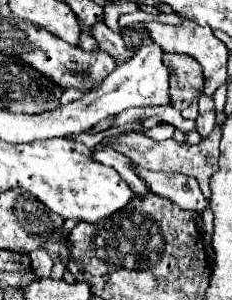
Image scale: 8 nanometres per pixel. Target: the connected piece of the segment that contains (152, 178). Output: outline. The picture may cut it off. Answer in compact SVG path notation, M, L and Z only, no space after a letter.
M131 165L133 171L143 179L147 189L159 197L165 197L179 205L185 211L203 213L209 207L209 201L203 197L195 177L179 175L179 173L157 173L147 171L139 165Z

